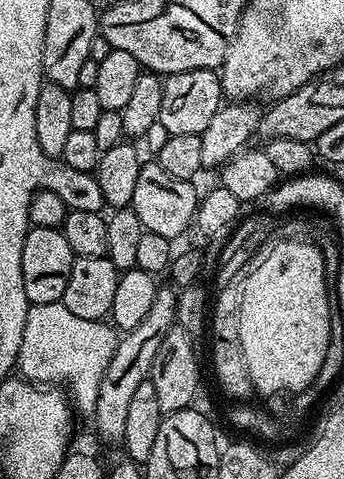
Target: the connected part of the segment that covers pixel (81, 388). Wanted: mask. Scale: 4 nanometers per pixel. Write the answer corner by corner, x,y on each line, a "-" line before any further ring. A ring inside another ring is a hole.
61,301
29,305
26,328
22,328
22,344
16,357
19,377
33,384
63,388
79,413
81,410
88,416
95,415
98,388
102,385
102,376
106,376
106,364
110,364
114,356
117,341
117,331
107,321
85,320
70,312

